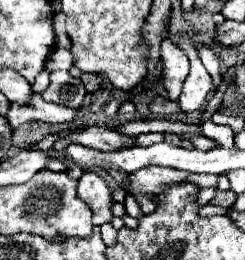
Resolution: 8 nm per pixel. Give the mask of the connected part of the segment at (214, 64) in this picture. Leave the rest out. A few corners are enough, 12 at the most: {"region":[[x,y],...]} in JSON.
{"region":[[202,42],[200,60],[214,80],[214,90],[222,84],[218,56],[210,44]]}

